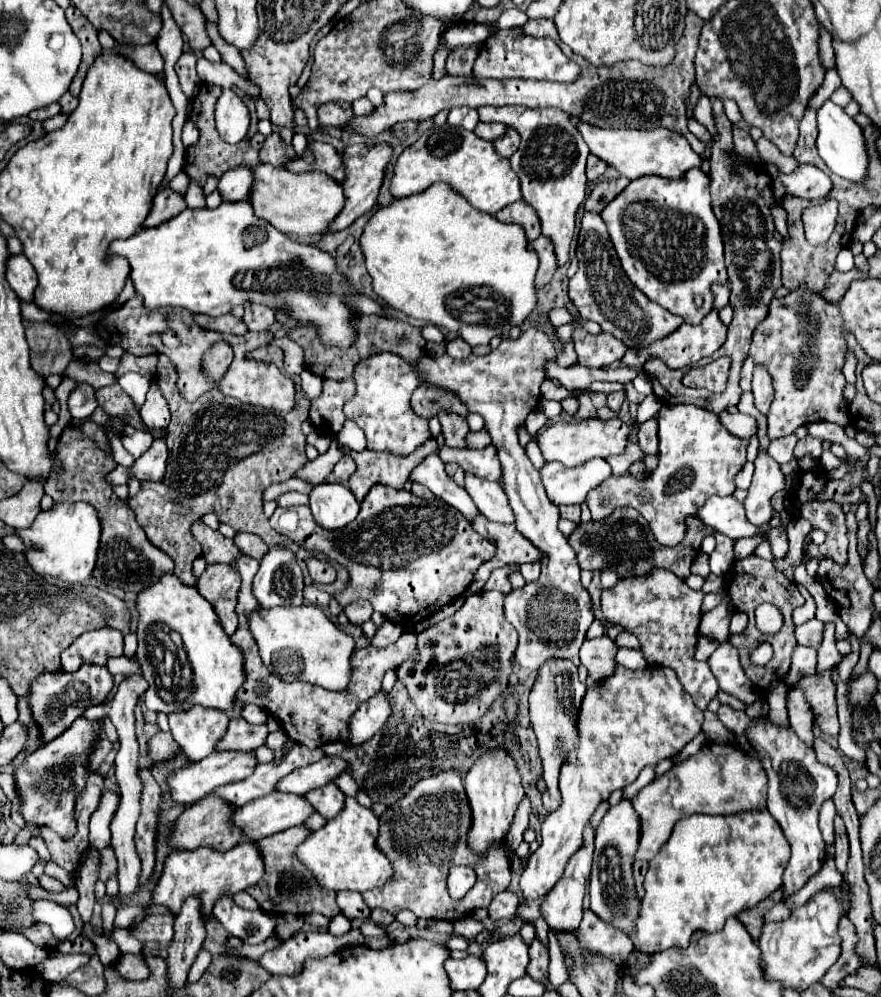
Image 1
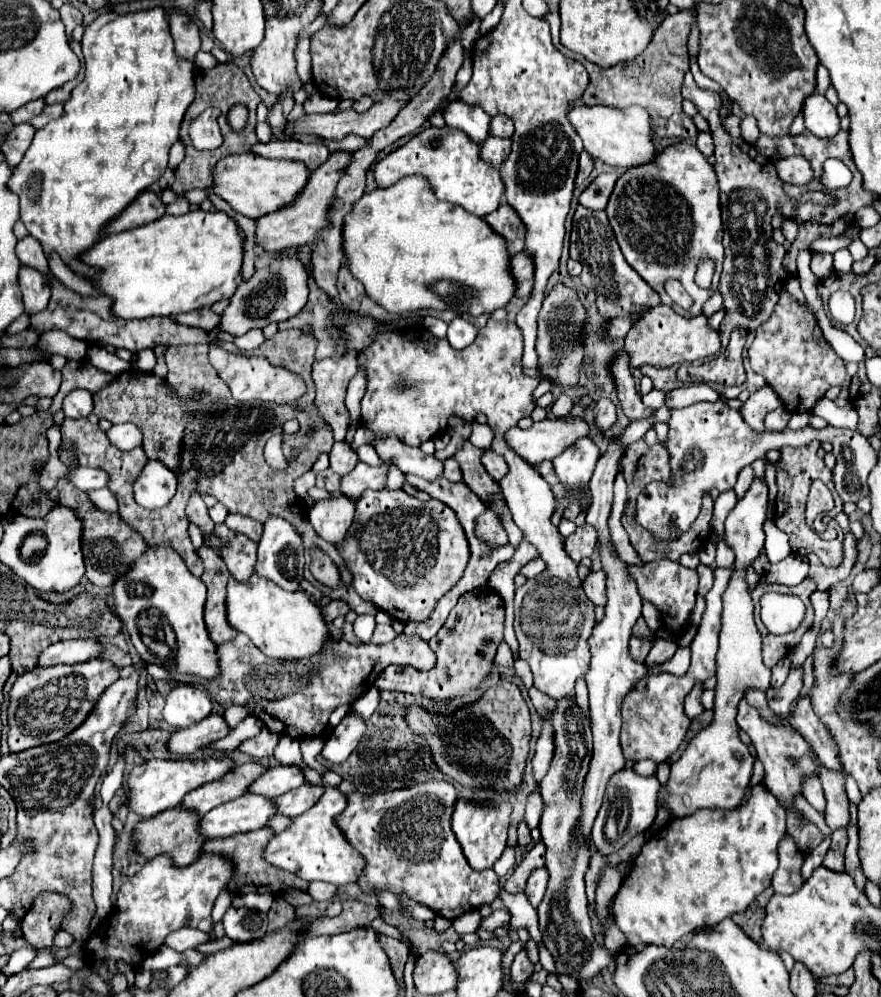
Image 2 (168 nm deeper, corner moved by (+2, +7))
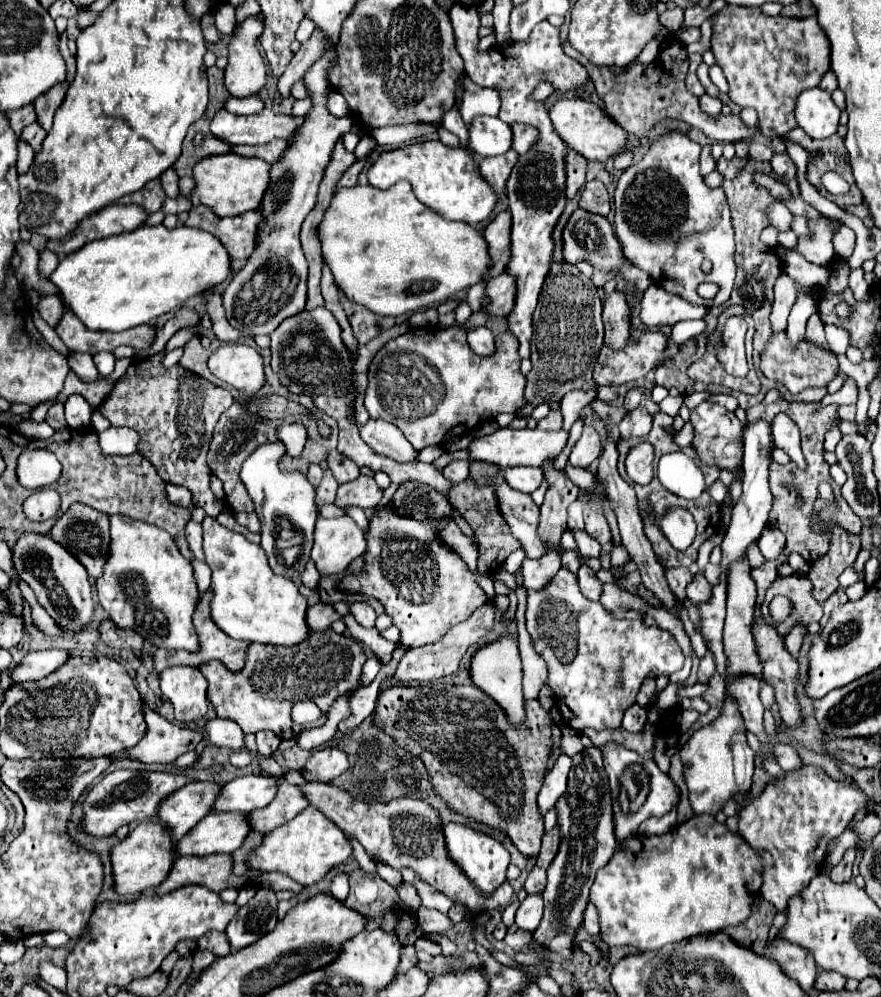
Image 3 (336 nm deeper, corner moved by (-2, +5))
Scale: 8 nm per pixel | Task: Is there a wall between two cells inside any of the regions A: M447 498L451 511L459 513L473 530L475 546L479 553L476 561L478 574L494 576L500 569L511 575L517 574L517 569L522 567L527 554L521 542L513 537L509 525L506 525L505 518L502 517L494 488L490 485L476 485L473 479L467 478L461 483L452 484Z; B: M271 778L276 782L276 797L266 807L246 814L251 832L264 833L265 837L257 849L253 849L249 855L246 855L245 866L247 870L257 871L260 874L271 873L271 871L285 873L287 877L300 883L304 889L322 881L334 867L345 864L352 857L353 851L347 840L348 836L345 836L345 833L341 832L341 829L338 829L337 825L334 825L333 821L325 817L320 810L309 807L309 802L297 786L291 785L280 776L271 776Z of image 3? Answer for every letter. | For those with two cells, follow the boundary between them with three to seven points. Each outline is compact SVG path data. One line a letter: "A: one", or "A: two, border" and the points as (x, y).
A: two, border (521, 546), (500, 565), (500, 568)
B: two, border (308, 807), (305, 807), (294, 817), (265, 834)

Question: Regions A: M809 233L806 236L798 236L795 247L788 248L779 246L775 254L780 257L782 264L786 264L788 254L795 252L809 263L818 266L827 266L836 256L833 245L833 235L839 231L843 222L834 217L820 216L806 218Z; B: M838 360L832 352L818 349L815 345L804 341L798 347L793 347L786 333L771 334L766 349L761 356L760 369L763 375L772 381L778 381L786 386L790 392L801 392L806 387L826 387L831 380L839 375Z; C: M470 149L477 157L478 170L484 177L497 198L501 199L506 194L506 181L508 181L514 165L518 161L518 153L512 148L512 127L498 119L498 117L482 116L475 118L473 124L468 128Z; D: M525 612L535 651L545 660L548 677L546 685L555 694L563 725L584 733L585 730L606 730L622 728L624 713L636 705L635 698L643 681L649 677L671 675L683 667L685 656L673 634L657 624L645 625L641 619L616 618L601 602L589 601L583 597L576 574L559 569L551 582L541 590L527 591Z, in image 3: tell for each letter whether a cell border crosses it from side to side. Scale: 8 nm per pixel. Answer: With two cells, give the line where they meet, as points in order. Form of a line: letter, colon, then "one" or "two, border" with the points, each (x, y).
A: one
B: one
C: two, border (511, 147), (501, 154), (477, 159)
D: one

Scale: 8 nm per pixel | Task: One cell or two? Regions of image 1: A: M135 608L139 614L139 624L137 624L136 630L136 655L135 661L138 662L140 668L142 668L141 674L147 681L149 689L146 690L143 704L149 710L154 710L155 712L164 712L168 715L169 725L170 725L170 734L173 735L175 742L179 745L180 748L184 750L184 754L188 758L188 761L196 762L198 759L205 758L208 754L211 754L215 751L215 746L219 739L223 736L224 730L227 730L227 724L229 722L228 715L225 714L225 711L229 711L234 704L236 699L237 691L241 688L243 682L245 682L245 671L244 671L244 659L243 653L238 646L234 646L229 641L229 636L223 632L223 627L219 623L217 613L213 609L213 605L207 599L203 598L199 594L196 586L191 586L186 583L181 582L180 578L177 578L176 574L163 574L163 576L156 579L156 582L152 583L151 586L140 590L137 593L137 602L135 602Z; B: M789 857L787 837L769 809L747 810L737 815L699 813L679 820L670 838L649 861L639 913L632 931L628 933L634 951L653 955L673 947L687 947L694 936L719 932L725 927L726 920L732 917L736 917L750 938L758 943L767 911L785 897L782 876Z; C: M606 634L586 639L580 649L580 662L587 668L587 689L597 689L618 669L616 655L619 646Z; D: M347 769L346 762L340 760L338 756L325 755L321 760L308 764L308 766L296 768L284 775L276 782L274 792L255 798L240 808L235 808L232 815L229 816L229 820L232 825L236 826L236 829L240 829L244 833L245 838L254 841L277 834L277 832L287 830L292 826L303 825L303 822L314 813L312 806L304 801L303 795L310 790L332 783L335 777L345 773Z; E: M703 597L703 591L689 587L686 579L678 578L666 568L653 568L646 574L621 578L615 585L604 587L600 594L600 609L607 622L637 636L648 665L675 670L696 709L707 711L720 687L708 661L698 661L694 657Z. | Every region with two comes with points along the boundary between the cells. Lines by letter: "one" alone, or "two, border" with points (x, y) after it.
A: two, border (224, 711), (193, 704), (168, 715)
B: two, border (781, 889), (775, 889), (757, 904), (741, 911), (736, 917)
C: one
D: two, border (274, 791), (288, 793), (302, 795)
E: one

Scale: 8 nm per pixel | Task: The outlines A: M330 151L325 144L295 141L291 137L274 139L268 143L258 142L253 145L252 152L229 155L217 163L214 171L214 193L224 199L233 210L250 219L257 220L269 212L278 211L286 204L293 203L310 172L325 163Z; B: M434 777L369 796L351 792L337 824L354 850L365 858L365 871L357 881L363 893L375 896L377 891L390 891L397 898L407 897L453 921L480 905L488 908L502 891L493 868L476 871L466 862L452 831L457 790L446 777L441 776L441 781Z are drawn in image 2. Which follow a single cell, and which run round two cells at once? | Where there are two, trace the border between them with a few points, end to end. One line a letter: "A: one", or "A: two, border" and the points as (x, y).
A: two, border (251, 152), (269, 158), (301, 161), (310, 171)
B: one

